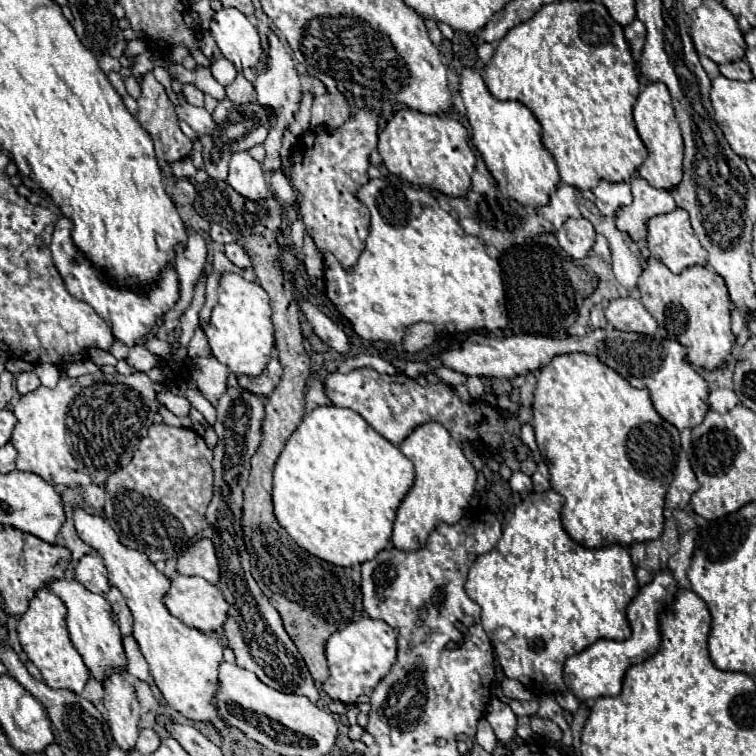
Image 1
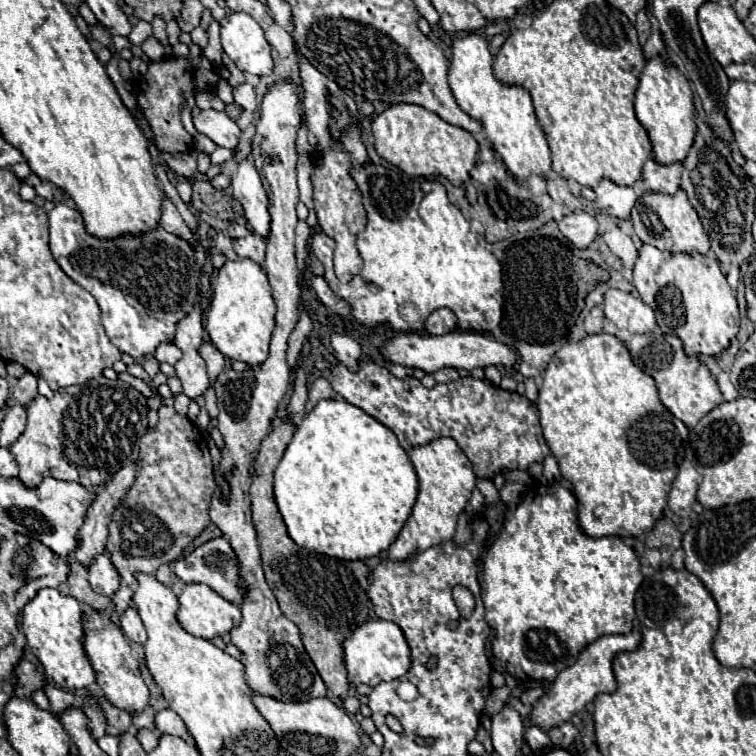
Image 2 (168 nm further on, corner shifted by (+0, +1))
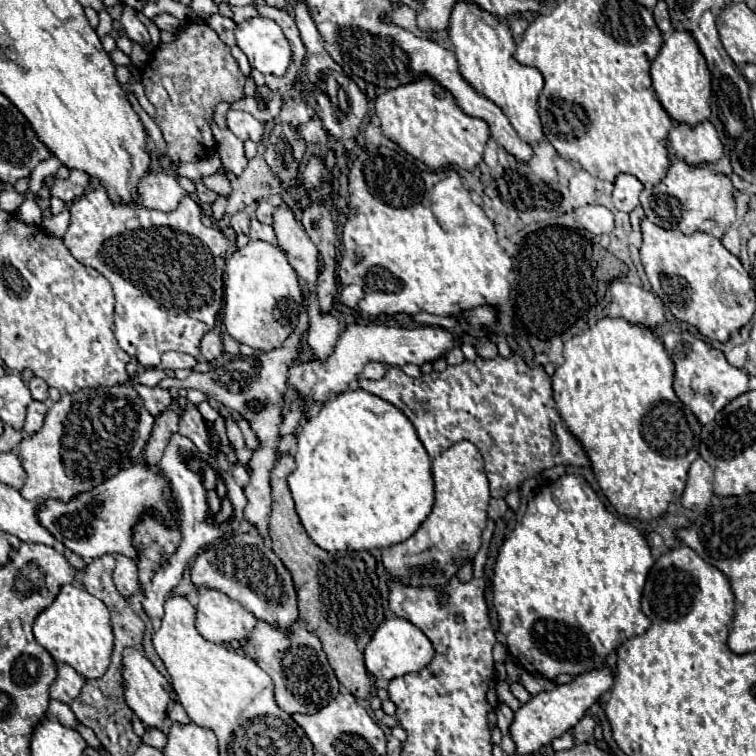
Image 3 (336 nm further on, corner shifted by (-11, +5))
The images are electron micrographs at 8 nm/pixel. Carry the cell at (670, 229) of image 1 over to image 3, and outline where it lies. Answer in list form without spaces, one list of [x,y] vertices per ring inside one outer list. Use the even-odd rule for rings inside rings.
[[[673,160],[667,176],[657,184],[657,186],[645,186],[641,192],[641,206],[645,208],[645,216],[655,222],[661,228],[667,230],[681,230],[685,234],[693,234],[693,232],[707,232],[713,234],[717,238],[721,238],[725,234],[725,230],[735,222],[735,198],[733,198],[733,184],[731,178],[721,172],[717,166],[713,164],[703,164],[703,166],[691,166],[683,160]]]

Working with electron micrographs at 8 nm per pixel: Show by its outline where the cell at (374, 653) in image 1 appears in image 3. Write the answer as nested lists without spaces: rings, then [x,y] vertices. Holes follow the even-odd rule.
[[[389,618],[383,620],[371,642],[365,648],[365,666],[373,678],[399,678],[409,672],[417,672],[425,668],[435,656],[431,640],[409,620],[405,618]]]

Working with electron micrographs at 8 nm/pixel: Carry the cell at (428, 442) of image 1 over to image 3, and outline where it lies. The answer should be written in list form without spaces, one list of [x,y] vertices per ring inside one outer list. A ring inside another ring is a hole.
[[[467,440],[451,446],[433,460],[433,478],[435,504],[427,520],[411,538],[383,550],[385,570],[393,578],[401,578],[405,586],[445,588],[481,546],[481,532],[487,522],[487,506],[491,500],[481,452]]]

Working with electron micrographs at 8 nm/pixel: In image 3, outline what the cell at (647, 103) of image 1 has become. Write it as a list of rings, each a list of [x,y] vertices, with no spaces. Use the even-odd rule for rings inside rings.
[[[673,30],[671,36],[663,42],[657,58],[651,64],[651,78],[653,78],[653,88],[657,92],[659,102],[667,110],[667,114],[675,122],[689,122],[697,124],[709,118],[711,108],[711,72],[707,70],[707,62],[691,34],[687,30]]]

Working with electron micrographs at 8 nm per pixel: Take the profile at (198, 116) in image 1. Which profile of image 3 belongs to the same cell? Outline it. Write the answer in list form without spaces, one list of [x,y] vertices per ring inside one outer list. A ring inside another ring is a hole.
[[[229,110],[227,114],[227,128],[239,138],[239,140],[253,140],[259,144],[263,140],[263,122],[255,120],[249,112],[241,110]]]

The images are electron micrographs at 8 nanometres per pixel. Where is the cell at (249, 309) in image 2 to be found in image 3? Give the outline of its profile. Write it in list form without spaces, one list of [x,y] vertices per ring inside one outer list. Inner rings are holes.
[[[251,240],[245,248],[235,250],[227,258],[225,282],[225,314],[227,332],[255,350],[269,352],[279,348],[295,330],[299,312],[303,310],[303,288],[299,276],[277,244]]]

